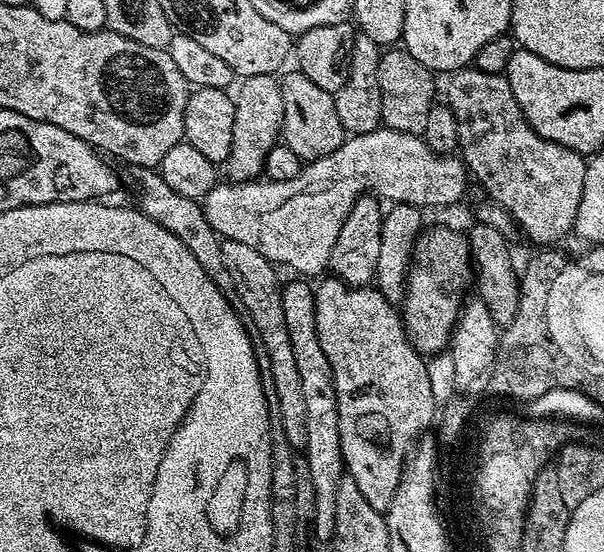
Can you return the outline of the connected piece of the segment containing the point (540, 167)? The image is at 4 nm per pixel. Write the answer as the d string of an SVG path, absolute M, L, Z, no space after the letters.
M469 66L460 68L457 72L451 73L451 75L447 77L447 80L448 97L446 97L446 103L448 108L453 112L454 118L457 119L459 140L458 152L464 161L464 167L467 168L469 173L474 177L475 183L477 180L477 182L488 191L488 195L486 195L487 199L491 201L491 203L505 207L513 216L513 220L519 228L519 231L523 233L523 235L528 235L534 243L540 244L536 246L559 245L556 243L558 243L564 235L569 235L575 226L575 214L578 213L578 204L582 199L582 186L585 181L588 160L585 159L581 153L570 150L561 144L555 144L552 140L542 138L528 125L526 118L522 114L522 110L518 106L518 102L514 98L514 90L510 90L510 82L508 81L507 75L486 74L482 70L475 68L475 66Z

